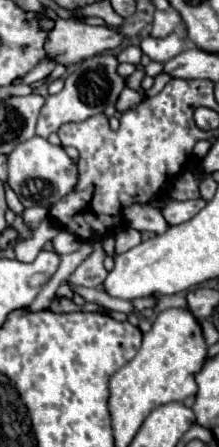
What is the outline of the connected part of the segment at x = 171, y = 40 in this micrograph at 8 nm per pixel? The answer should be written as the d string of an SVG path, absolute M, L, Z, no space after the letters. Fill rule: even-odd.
M173 32L161 40L145 38L141 42L141 50L151 60L171 60L183 50L183 42L185 42L185 36L181 32Z

